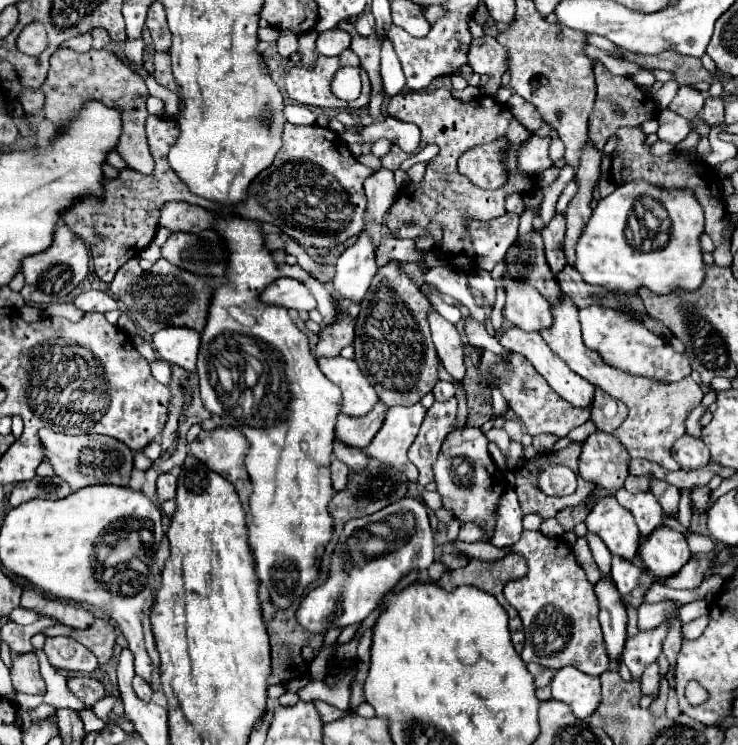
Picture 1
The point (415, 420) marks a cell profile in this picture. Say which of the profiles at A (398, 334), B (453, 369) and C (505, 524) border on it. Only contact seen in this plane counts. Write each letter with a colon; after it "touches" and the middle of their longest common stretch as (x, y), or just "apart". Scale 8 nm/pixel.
A: touches (404, 405)
B: apart
C: apart

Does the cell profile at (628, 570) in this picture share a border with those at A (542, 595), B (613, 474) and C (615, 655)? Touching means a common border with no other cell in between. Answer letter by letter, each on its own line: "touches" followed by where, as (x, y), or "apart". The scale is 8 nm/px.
A: apart
B: apart
C: touches (615, 586)

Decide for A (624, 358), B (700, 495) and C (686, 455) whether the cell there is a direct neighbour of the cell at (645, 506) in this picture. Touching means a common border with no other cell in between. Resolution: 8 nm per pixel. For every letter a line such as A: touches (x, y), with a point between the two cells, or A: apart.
A: apart
B: apart
C: apart

